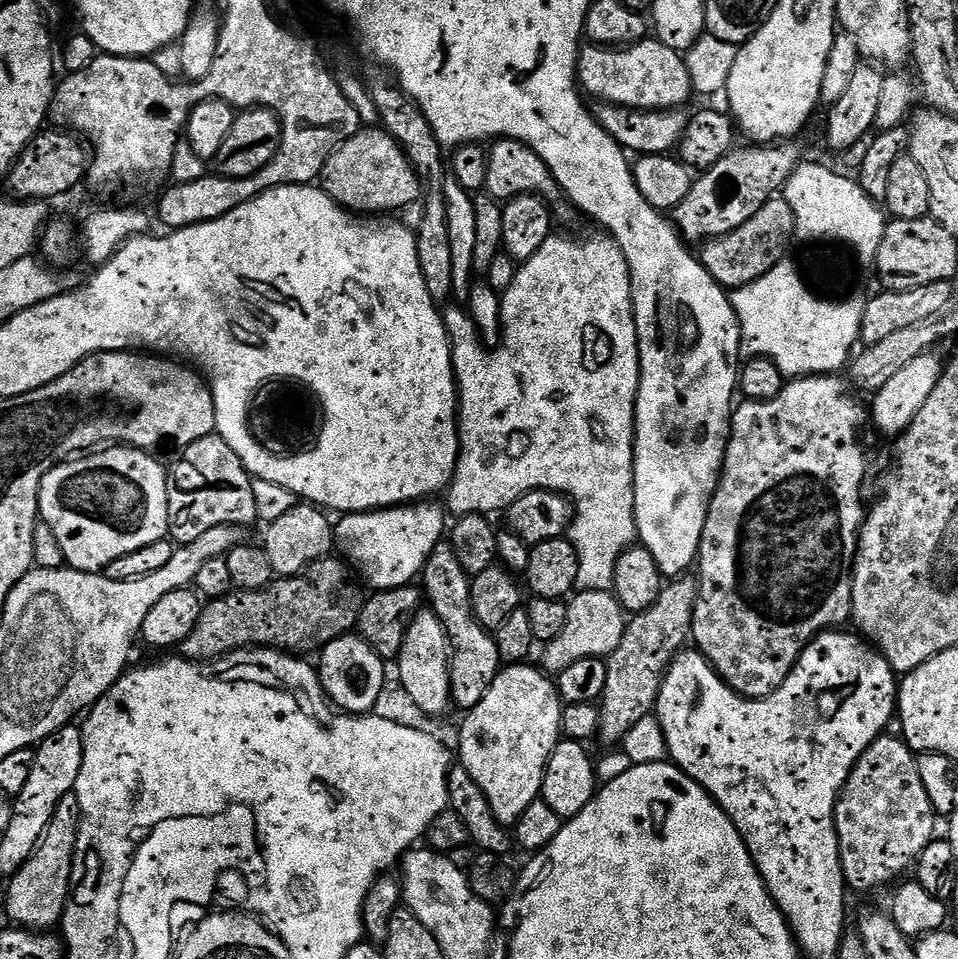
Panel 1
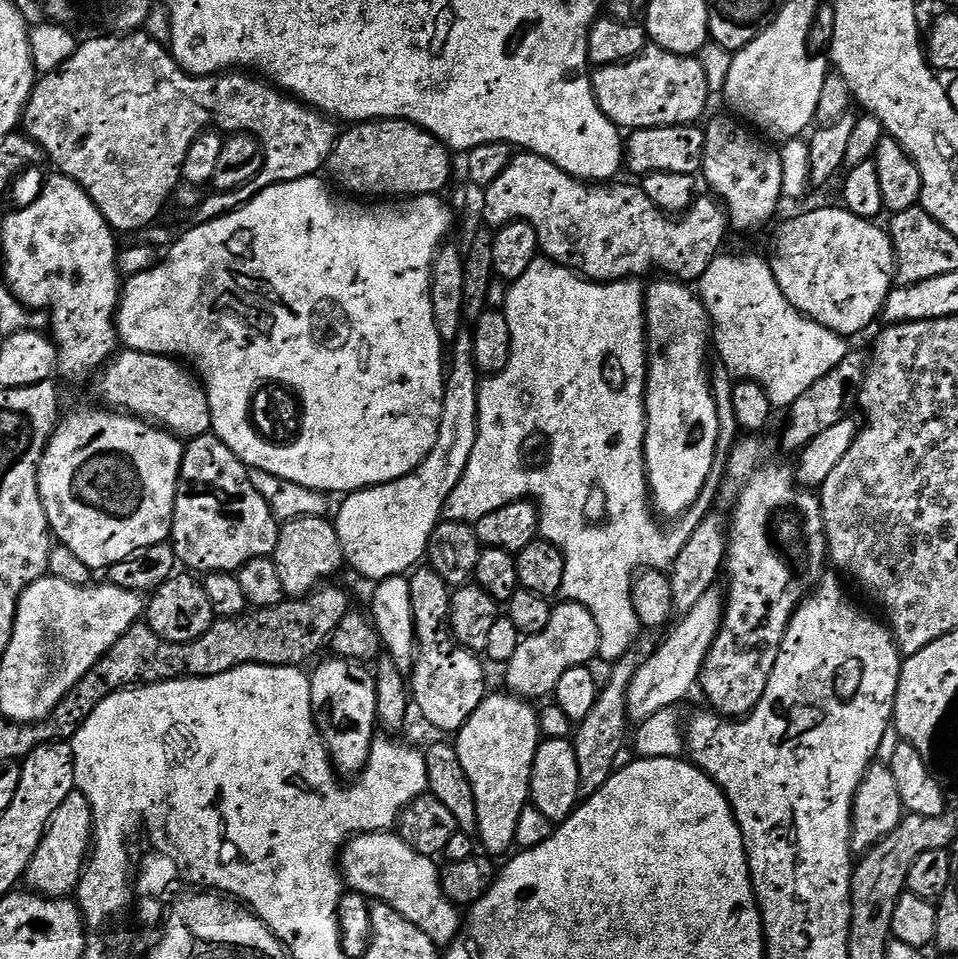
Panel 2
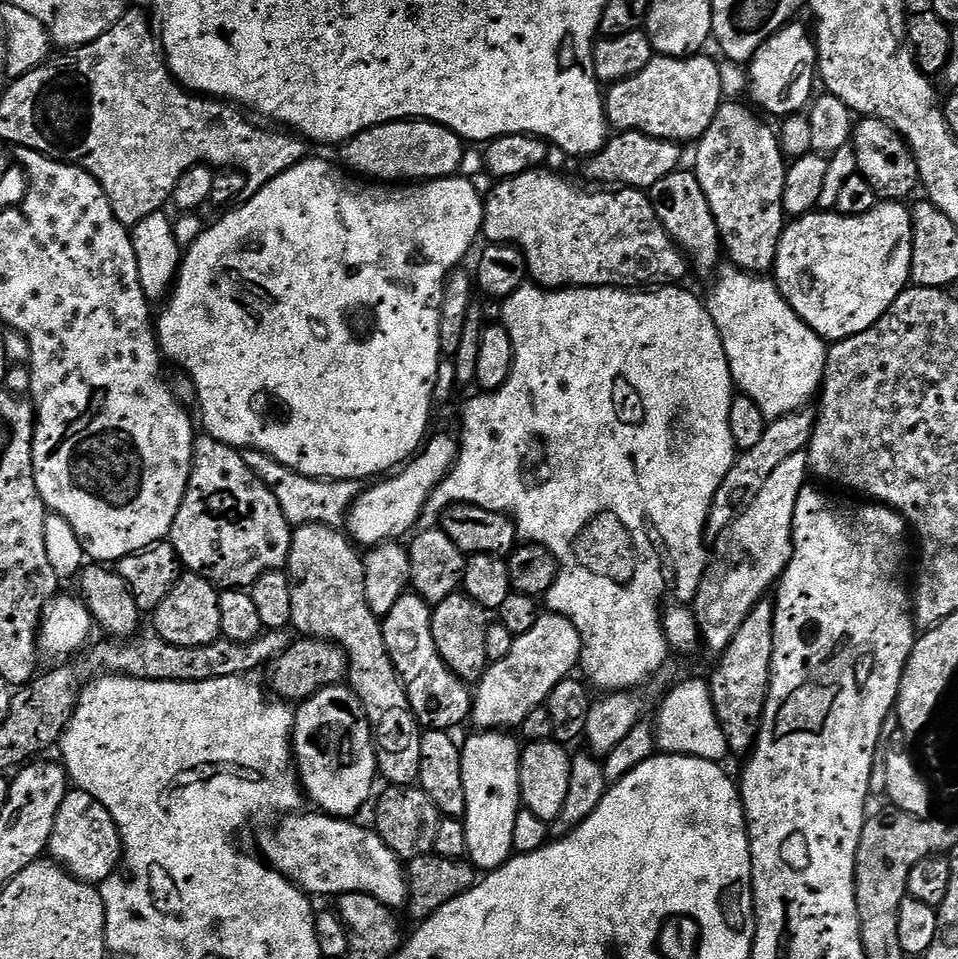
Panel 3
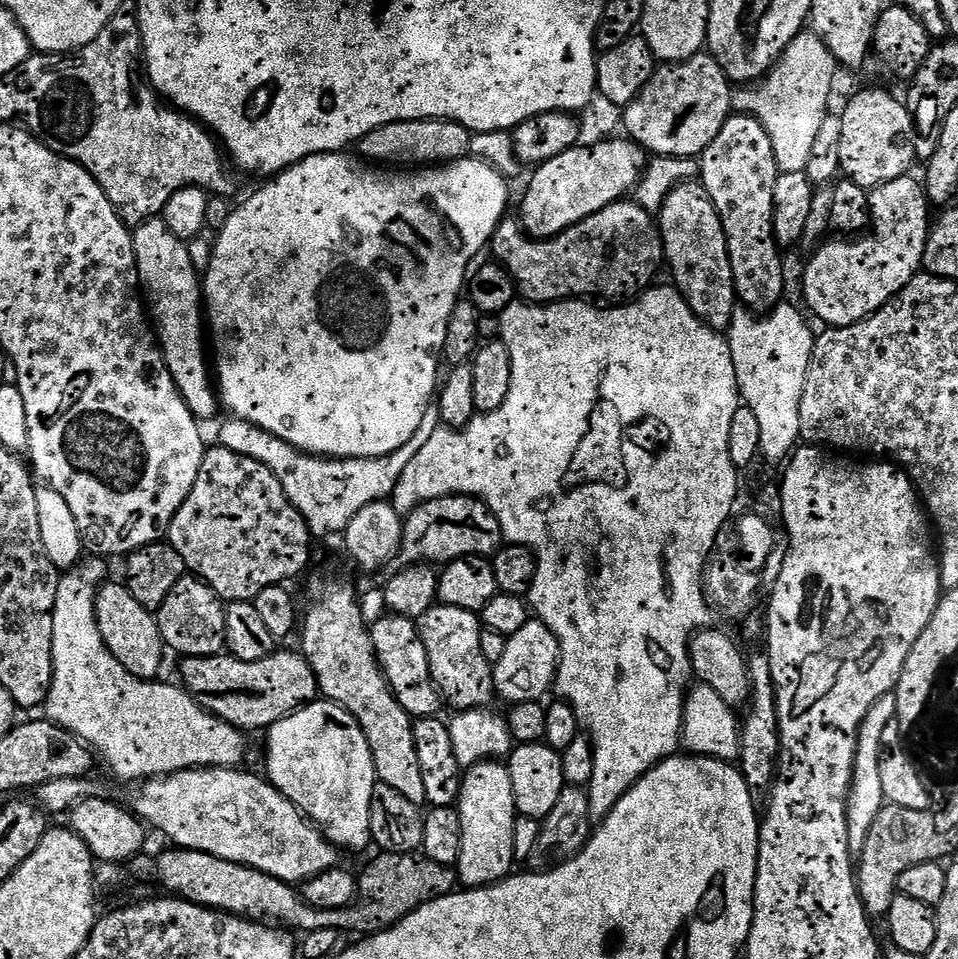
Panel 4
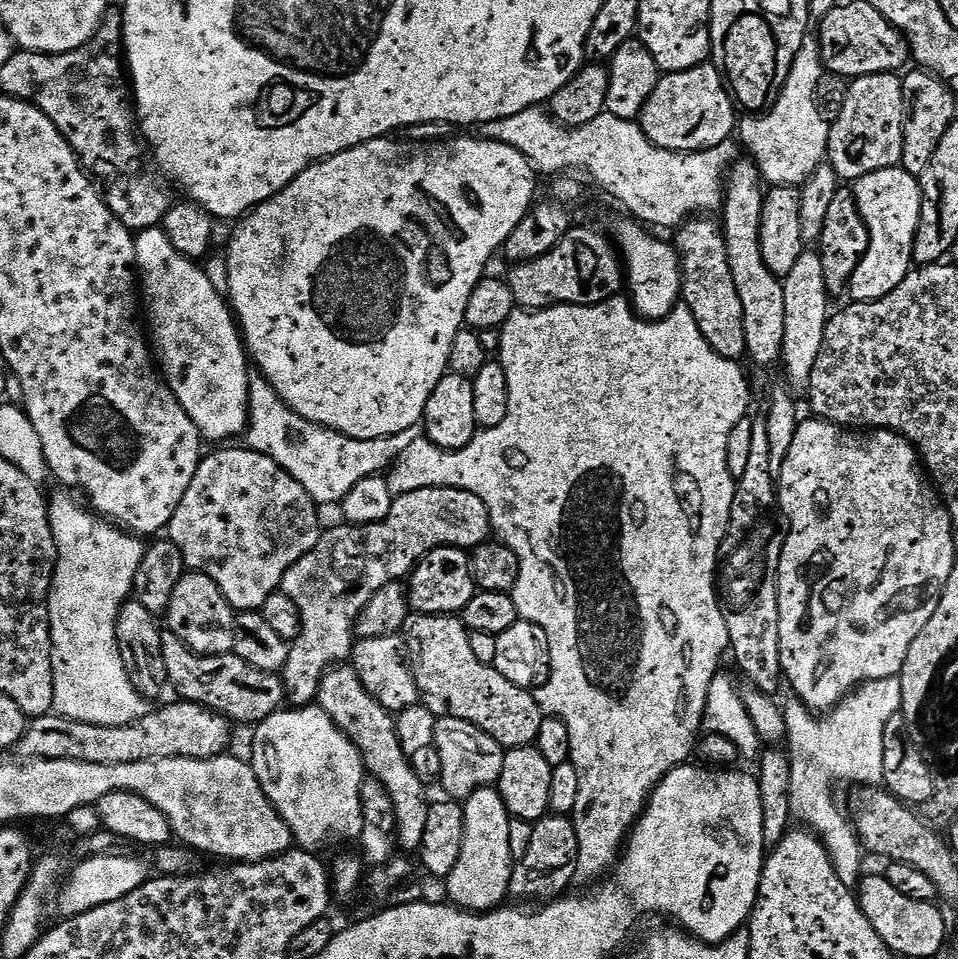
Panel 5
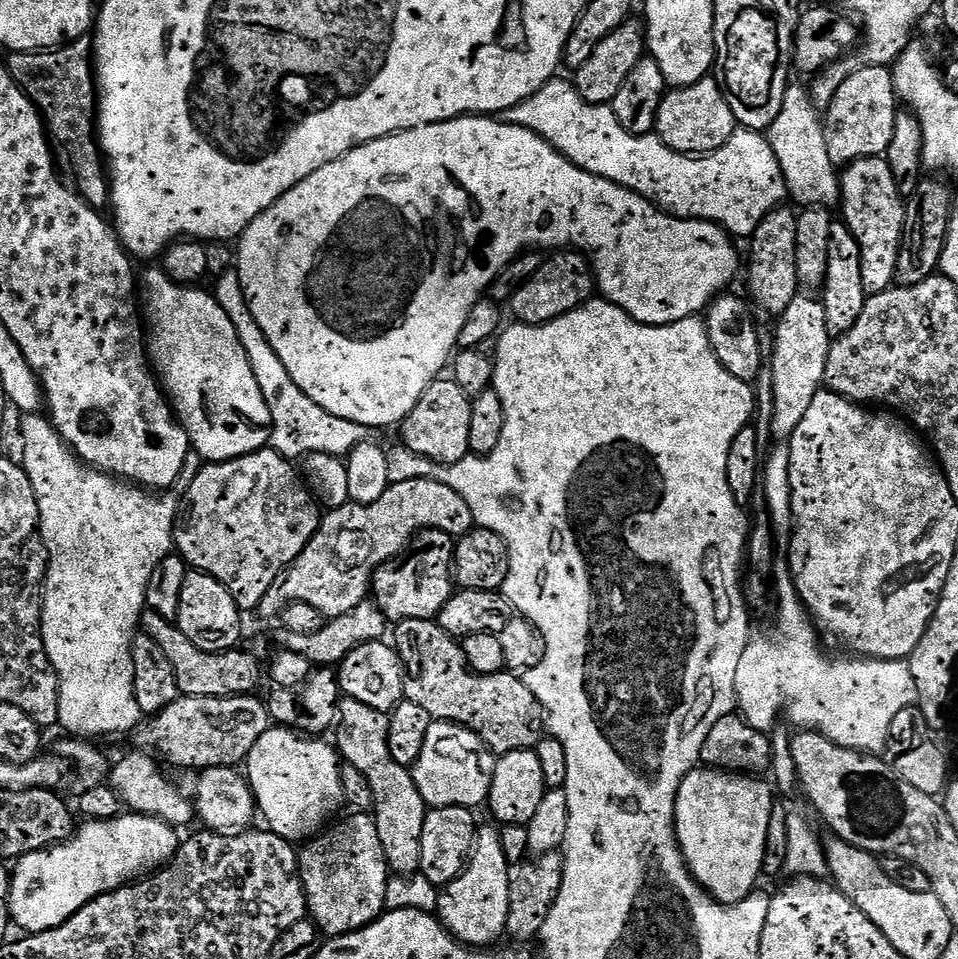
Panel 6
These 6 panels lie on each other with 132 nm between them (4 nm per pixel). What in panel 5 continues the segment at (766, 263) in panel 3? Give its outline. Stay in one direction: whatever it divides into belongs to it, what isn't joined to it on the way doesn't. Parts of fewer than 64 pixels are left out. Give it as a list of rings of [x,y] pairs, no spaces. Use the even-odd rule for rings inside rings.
[[[751,158],[737,159],[736,163],[728,169],[726,183],[724,185],[724,207],[722,209],[722,231],[724,234],[724,241],[726,242],[726,258],[730,258],[730,274],[734,274],[734,286],[738,289],[738,299],[742,302],[742,327],[746,329],[746,356],[750,361],[753,360],[760,368],[768,368],[771,364],[779,365],[781,363],[780,355],[782,354],[782,346],[786,338],[786,301],[784,299],[784,286],[781,277],[772,273],[770,266],[766,266],[766,262],[762,262],[762,242],[760,241],[760,227],[762,226],[762,206],[764,205],[765,189],[762,185],[762,177],[759,166]]]

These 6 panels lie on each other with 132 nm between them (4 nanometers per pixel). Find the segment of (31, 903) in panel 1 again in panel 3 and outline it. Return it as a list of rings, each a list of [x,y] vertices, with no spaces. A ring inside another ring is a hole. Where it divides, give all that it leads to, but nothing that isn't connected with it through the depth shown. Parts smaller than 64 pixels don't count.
[[[69,790],[62,806],[58,806],[58,818],[54,822],[50,856],[85,884],[100,886],[122,864],[120,831],[106,806],[102,806],[90,794]]]

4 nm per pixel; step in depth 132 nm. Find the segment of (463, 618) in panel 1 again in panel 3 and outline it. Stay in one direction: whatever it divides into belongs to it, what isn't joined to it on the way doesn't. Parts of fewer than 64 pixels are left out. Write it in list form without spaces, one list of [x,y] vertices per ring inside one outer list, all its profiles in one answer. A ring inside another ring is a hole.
[[[405,590],[398,602],[394,602],[394,610],[390,610],[382,620],[386,650],[421,725],[428,730],[456,730],[463,720],[467,721],[472,715],[474,692],[452,673],[446,662],[442,662],[438,646],[434,646],[432,609],[433,605],[427,604],[418,593]]]

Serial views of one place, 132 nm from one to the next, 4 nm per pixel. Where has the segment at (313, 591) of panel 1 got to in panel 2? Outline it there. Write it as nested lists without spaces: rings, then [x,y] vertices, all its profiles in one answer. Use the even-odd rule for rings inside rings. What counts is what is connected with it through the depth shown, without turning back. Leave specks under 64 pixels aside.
[[[328,582],[309,592],[303,598],[285,598],[281,604],[273,608],[258,608],[243,612],[240,616],[226,616],[213,619],[210,630],[202,634],[194,642],[166,642],[154,634],[152,627],[147,622],[138,622],[114,644],[106,655],[78,682],[78,686],[56,708],[54,720],[60,723],[60,728],[67,734],[75,733],[94,714],[98,702],[102,702],[110,694],[120,692],[124,688],[139,688],[145,684],[161,684],[171,680],[189,680],[190,678],[214,678],[218,674],[226,674],[226,670],[234,670],[238,666],[247,664],[261,664],[275,668],[295,668],[304,666],[311,656],[319,654],[323,648],[329,647],[333,634],[340,628],[342,618],[350,611],[348,596],[340,588],[335,588],[335,583]]]

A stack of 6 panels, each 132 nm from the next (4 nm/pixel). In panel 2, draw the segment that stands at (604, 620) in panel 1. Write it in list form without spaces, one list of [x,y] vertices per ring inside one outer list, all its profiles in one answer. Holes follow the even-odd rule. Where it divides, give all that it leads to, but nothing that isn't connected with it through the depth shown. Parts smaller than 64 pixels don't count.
[[[557,603],[546,630],[542,630],[542,634],[523,637],[518,650],[514,650],[514,658],[510,658],[506,665],[505,672],[508,673],[504,676],[508,683],[507,691],[529,702],[536,702],[539,696],[551,697],[566,670],[591,665],[591,660],[595,661],[599,655],[600,631],[598,622],[594,622],[594,614],[590,614],[590,610],[581,604]]]

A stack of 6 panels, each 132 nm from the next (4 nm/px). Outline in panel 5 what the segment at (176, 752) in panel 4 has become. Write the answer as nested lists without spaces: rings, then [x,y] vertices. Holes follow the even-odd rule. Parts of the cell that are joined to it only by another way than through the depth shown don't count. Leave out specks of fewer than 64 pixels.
[[[68,496],[51,497],[48,517],[56,543],[56,573],[48,596],[48,621],[52,627],[52,673],[54,674],[54,712],[68,720],[98,726],[126,726],[141,720],[150,711],[149,701],[134,690],[122,666],[116,641],[116,619],[122,605],[133,595],[134,574],[142,563],[145,541],[96,515],[87,507],[79,508]]]

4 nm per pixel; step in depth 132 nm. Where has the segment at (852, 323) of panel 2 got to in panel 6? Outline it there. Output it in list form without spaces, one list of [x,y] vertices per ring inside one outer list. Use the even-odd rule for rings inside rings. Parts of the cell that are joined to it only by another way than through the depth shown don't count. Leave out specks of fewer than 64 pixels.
[[[870,156],[847,165],[839,177],[839,199],[844,204],[842,219],[862,250],[862,286],[869,294],[885,292],[896,279],[906,203],[885,157]]]

